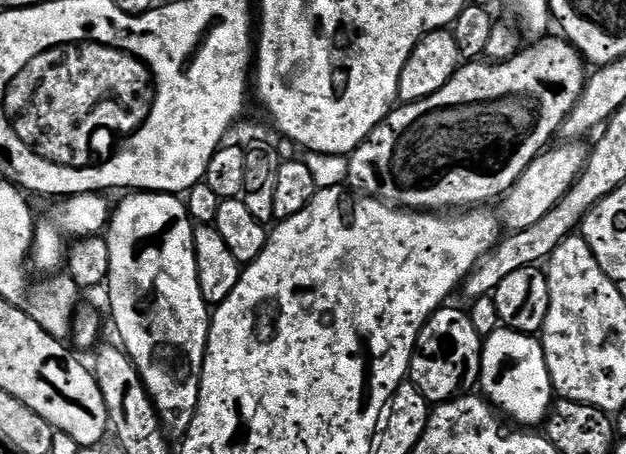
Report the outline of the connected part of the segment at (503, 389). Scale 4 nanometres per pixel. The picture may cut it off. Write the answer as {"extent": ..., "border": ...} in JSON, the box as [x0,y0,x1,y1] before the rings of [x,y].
{"extent":[479,326,555,425],"border":[[[504,326],[484,337],[479,392],[502,417],[508,418],[514,425],[544,425],[555,403],[555,393],[540,339],[528,332],[516,332]]]}

